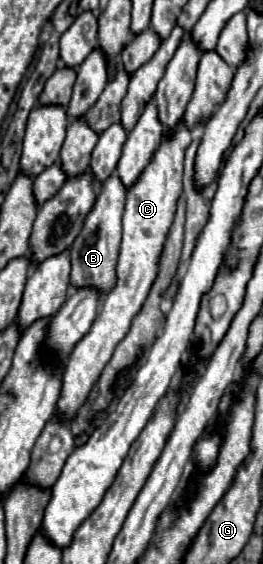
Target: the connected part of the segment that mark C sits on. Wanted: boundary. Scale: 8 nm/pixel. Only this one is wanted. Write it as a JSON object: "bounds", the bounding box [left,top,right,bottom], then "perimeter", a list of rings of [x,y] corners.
{"bounds":[58,118,190,420],"perimeter":[[[182,118],[170,134],[166,134],[156,148],[150,164],[142,170],[138,180],[126,190],[126,210],[124,210],[124,232],[122,246],[116,264],[116,286],[104,296],[102,308],[98,312],[98,320],[94,320],[94,328],[74,346],[70,352],[70,364],[66,366],[66,380],[62,380],[62,396],[58,400],[58,416],[72,420],[74,412],[82,406],[88,392],[96,384],[102,368],[110,360],[116,344],[130,330],[130,320],[142,308],[142,300],[146,300],[150,292],[150,284],[158,272],[158,256],[162,252],[162,244],[166,240],[168,228],[172,224],[176,212],[176,200],[182,194],[182,164],[184,152],[190,146],[190,130],[186,120]]]}

